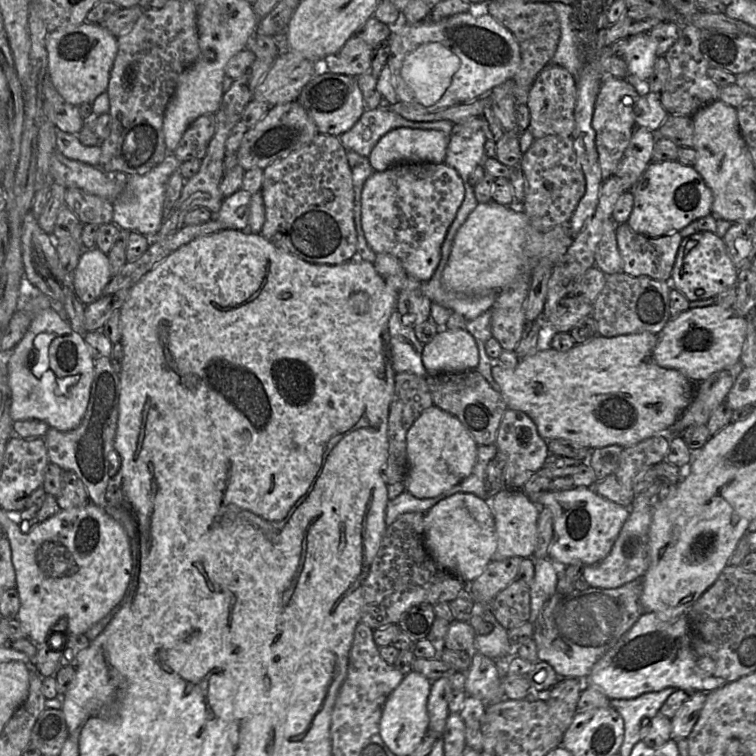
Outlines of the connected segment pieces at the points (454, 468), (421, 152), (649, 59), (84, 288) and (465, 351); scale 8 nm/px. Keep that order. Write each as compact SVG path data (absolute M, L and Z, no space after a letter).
M432 405L422 412L406 436L406 491L417 498L433 498L467 478L477 460L478 445L452 414Z
M409 127L386 133L367 157L376 172L404 162L445 163L450 135Z
M648 32L636 34L627 39L622 57L628 68L625 79L635 87L639 95L644 95L649 92L647 81L658 57L656 43Z
M96 246L84 249L72 272L73 290L84 305L96 301L112 279L107 254Z
M439 329L436 336L424 345L422 363L427 374L475 370L479 363L476 341L465 329Z

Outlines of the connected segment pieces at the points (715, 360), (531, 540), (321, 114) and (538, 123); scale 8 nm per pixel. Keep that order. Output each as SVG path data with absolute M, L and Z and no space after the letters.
M717 304L689 308L677 318L670 319L657 334L653 358L659 366L678 370L692 382L700 383L740 361L746 330L746 317L733 308L723 308Z
M503 489L490 496L489 506L497 534L497 549L492 560L510 557L532 558L538 540L537 524L540 508L521 489Z
M331 72L317 73L304 86L297 101L314 121L320 134L337 137L352 128L366 109L356 77Z
M548 64L536 77L527 101L530 130L534 139L547 135L572 137L575 127L574 109L577 97L577 84L574 76L564 67Z

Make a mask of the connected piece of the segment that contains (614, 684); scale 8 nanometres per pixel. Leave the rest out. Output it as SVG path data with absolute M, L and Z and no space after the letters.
M655 612L643 613L619 641L594 664L584 683L598 689L609 699L634 699L668 687L709 693L728 683L720 677L697 674L697 660L691 644L687 614L674 621L663 621Z

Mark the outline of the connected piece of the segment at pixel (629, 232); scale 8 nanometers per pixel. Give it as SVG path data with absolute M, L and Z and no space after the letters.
M625 222L616 225L615 233L623 272L670 282L677 251L683 240L679 232L647 237L633 231Z

